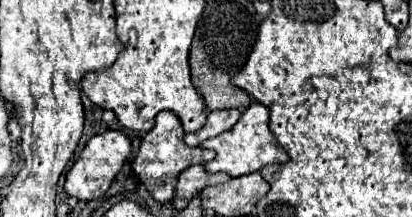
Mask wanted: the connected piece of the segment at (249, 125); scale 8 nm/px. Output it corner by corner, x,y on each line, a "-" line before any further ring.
251,103
247,111
243,111
243,115
239,117
239,121
225,133
207,139
199,145
201,149
213,149
217,155
205,163
207,173
227,173
231,177
239,177
245,173
253,173
259,171
261,167
269,165
269,163
287,163
287,153
283,147
279,147
279,143
275,141
275,137
269,131
269,111
265,105
261,103

